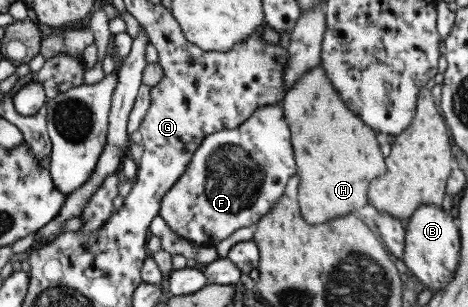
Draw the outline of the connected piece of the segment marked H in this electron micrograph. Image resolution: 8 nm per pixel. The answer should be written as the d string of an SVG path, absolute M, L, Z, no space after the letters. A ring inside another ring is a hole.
M321 65L307 71L303 78L299 78L299 82L295 82L291 90L286 92L281 108L291 128L291 142L297 160L297 174L300 176L298 204L303 218L309 224L318 225L338 216L353 214L367 205L370 182L386 173L384 156L377 140L378 133L369 130L361 117L347 109Z

